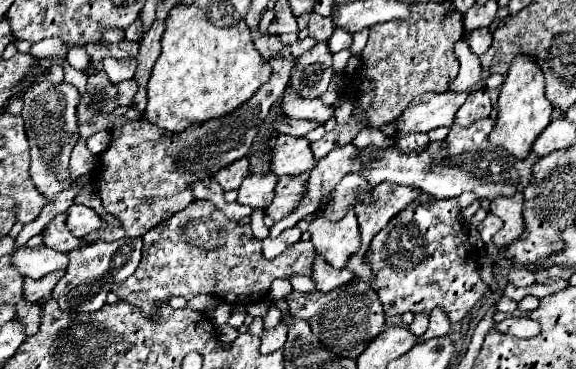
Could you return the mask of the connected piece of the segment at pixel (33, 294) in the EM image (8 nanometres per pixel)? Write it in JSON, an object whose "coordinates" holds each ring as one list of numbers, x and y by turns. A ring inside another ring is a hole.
{"coordinates":[[59,272,59,276,45,276,43,280,25,280,23,282,23,298,27,302,37,302,41,298,47,298,61,276,63,276,63,272]]}

